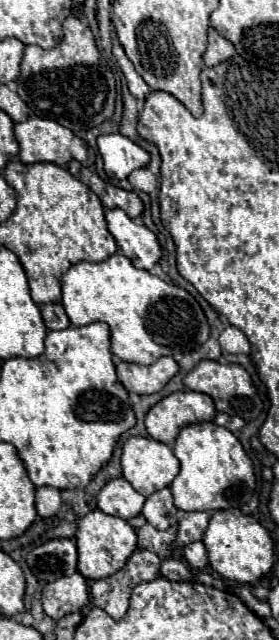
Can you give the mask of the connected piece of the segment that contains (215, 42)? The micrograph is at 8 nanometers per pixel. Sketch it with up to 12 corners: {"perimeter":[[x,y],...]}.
{"perimeter":[[209,29],[205,65],[213,67],[235,55],[235,47]]}

